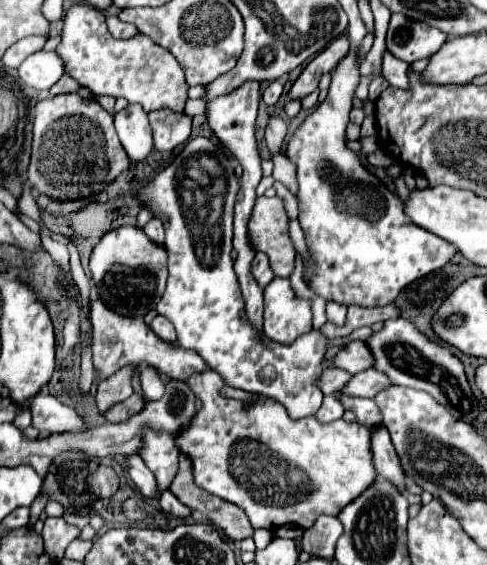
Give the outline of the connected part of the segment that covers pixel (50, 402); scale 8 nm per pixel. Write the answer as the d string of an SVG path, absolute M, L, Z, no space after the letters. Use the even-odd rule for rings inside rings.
M39 392L31 400L31 426L39 432L77 432L83 428L83 420L75 412L75 408L65 406L55 396L47 392Z

